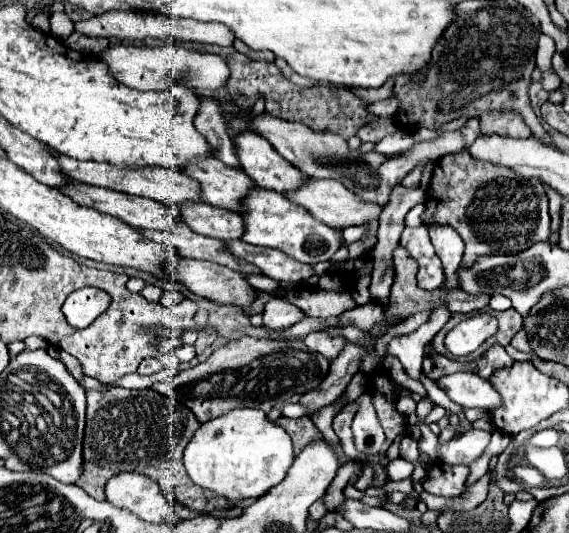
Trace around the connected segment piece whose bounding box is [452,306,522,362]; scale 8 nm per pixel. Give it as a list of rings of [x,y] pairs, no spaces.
[[[486,306],[484,309],[486,313],[492,313],[496,319],[498,319],[498,333],[496,335],[492,335],[492,337],[488,337],[484,343],[482,343],[482,347],[478,349],[478,351],[474,351],[472,355],[468,355],[468,357],[452,357],[460,362],[468,362],[472,361],[472,359],[478,359],[486,349],[489,349],[494,345],[494,343],[500,343],[500,345],[508,345],[510,343],[510,339],[518,333],[518,329],[522,327],[522,317],[520,317],[520,313],[516,311],[516,309],[506,309],[506,311],[494,311],[494,309],[490,309],[489,306]]]

